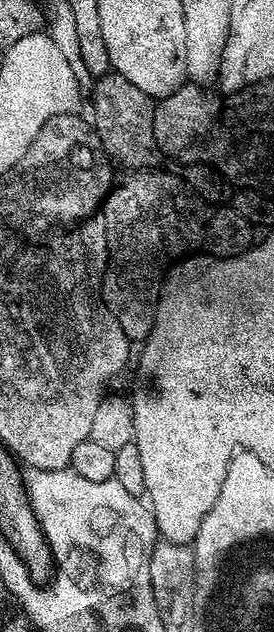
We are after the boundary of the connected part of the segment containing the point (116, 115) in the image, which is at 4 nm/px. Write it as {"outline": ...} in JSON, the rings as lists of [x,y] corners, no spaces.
{"outline":[[[113,71],[95,80],[92,90],[94,96],[94,117],[92,124],[98,134],[102,150],[115,166],[123,165],[126,171],[158,171],[163,168],[164,154],[156,143],[154,134],[155,102],[136,83],[128,83],[124,75]]]}

